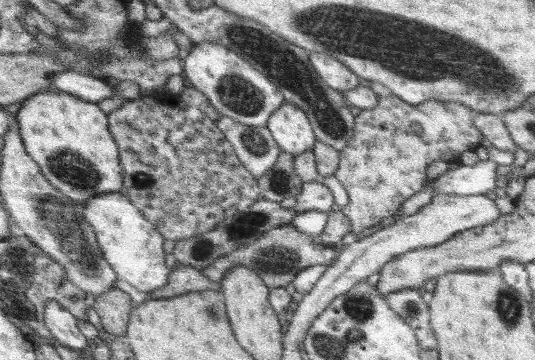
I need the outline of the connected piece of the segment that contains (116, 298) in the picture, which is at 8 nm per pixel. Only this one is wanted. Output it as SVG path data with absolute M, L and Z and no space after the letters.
M117 287L98 295L93 305L99 315L101 328L110 336L121 338L127 333L129 315L134 307L132 298Z

